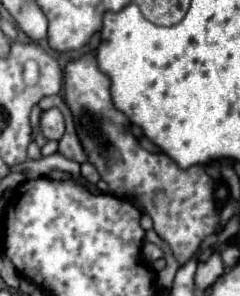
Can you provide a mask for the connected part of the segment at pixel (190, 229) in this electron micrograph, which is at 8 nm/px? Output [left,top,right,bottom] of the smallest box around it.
[64,53,220,265]

